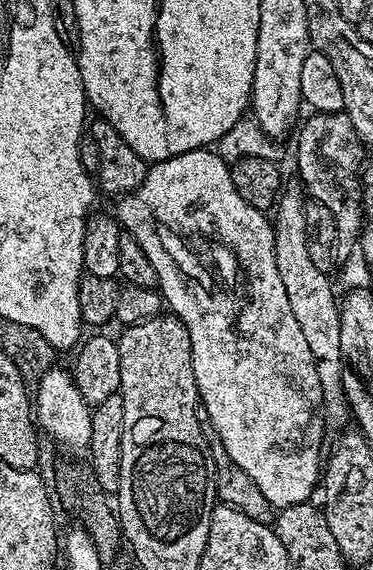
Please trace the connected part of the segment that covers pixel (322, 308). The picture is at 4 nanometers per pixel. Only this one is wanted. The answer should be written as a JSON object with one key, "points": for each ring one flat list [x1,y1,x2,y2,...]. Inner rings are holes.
{"points":[[300,183,286,187,282,191,276,205,277,220,272,221,275,238,275,266,279,266,279,278,283,278,283,287,287,289,287,302,291,302,291,311,299,326,303,326,303,334,307,338,307,346,311,346,311,358,317,360,319,382,325,395,324,407,330,421,341,420,347,416,347,403,343,388,343,370,345,363,341,361,339,350,339,296,333,293,330,277,315,262,311,262,311,254,307,251,307,203,306,193]]}

